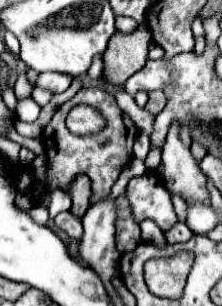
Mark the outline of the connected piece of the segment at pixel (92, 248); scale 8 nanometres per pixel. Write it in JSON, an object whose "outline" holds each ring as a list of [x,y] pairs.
{"outline":[[[110,199],[92,205],[82,217],[84,237],[80,239],[78,255],[104,283],[110,283],[110,279],[118,275],[120,253],[114,245],[114,221],[116,211],[114,201]]]}

